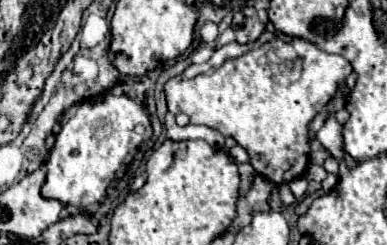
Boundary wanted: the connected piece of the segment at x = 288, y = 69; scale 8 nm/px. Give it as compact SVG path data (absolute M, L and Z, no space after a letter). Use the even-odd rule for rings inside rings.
M274 38L272 42L266 42L264 46L250 50L244 56L226 60L212 74L198 74L190 80L178 76L170 78L164 86L164 94L168 112L182 112L190 118L190 124L204 124L218 130L222 136L232 136L248 152L250 164L254 166L256 174L268 178L274 184L288 184L290 180L302 176L308 166L308 122L330 102L334 92L338 90L338 84L342 84L350 72L352 66L346 58L318 50L312 42L282 42L280 38ZM270 52L274 52L276 58L270 58Z

